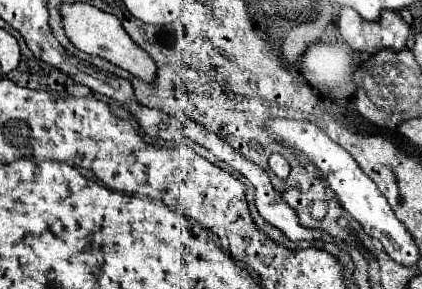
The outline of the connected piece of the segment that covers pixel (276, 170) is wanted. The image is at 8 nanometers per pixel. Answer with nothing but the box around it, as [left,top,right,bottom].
[269,154,289,180]

